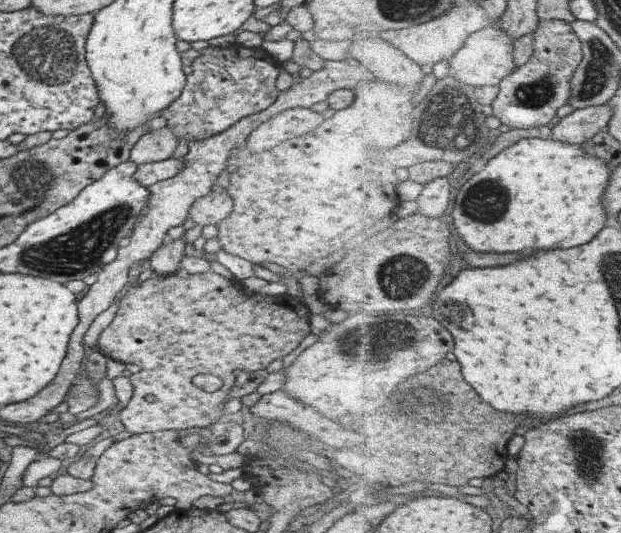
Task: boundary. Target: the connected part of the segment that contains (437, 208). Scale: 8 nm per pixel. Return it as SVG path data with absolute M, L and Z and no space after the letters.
M446 176L434 178L423 186L422 191L415 197L416 212L423 212L427 216L443 216L451 204L451 182Z

